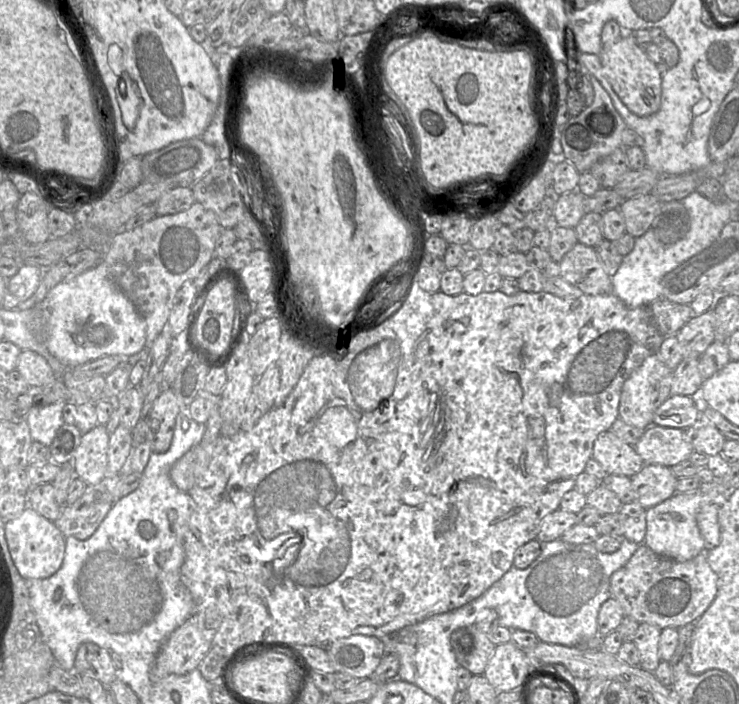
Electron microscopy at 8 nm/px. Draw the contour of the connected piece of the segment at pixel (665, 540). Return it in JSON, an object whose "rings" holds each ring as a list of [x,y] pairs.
{"rings":[[[717,490],[676,493],[658,505],[647,509],[647,528],[643,544],[655,553],[678,562],[691,560],[704,552],[704,540],[697,523],[699,510],[710,503],[720,504],[722,500],[723,494]]]}

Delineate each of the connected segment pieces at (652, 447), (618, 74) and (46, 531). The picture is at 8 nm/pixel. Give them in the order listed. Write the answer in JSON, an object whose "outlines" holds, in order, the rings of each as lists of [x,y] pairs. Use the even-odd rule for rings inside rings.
{"outlines":[[[[652,425],[643,431],[634,446],[645,465],[662,465],[669,468],[689,460],[694,448],[687,441],[685,430]]],[[[633,32],[612,44],[604,44],[599,57],[607,80],[632,112],[639,116],[648,116],[658,111],[661,105],[663,75],[658,65],[636,42]]],[[[28,506],[18,516],[5,520],[4,529],[12,560],[23,578],[47,578],[59,570],[65,556],[66,537],[55,522]]]]}

